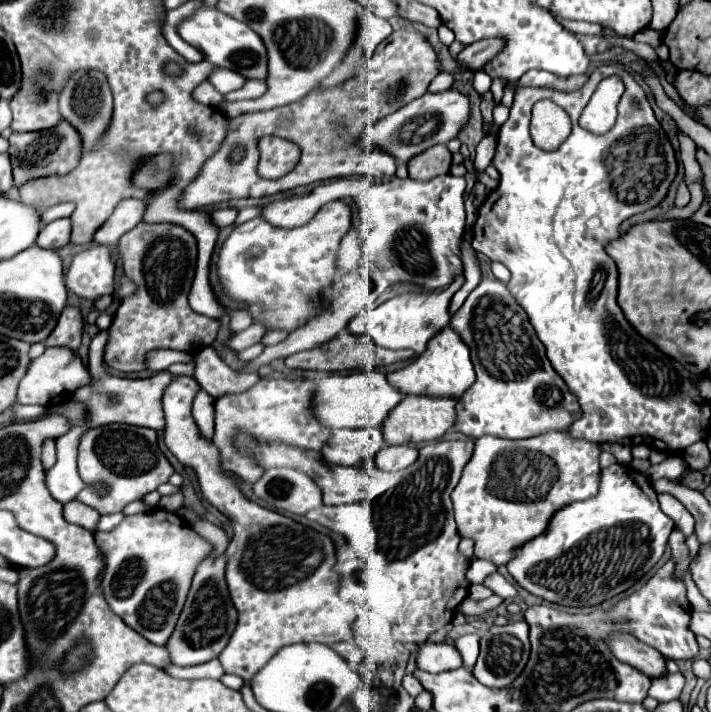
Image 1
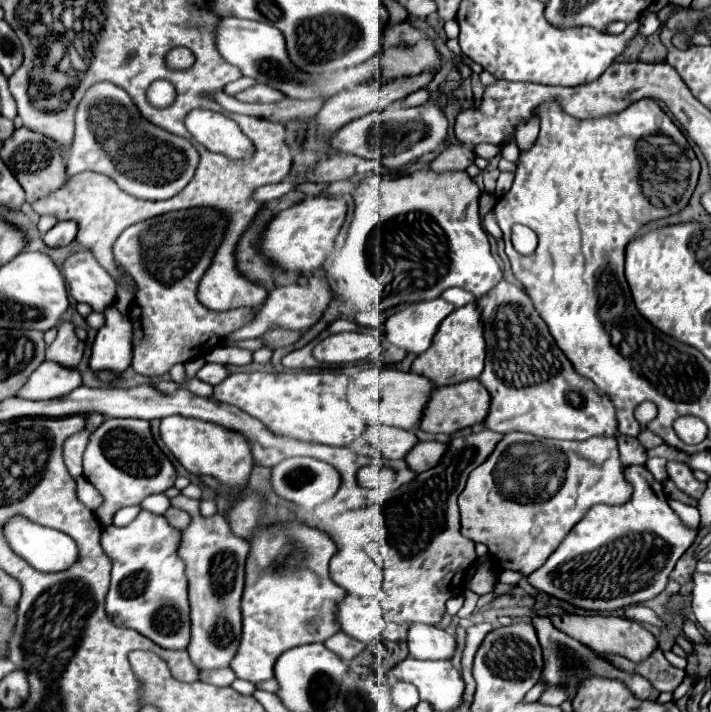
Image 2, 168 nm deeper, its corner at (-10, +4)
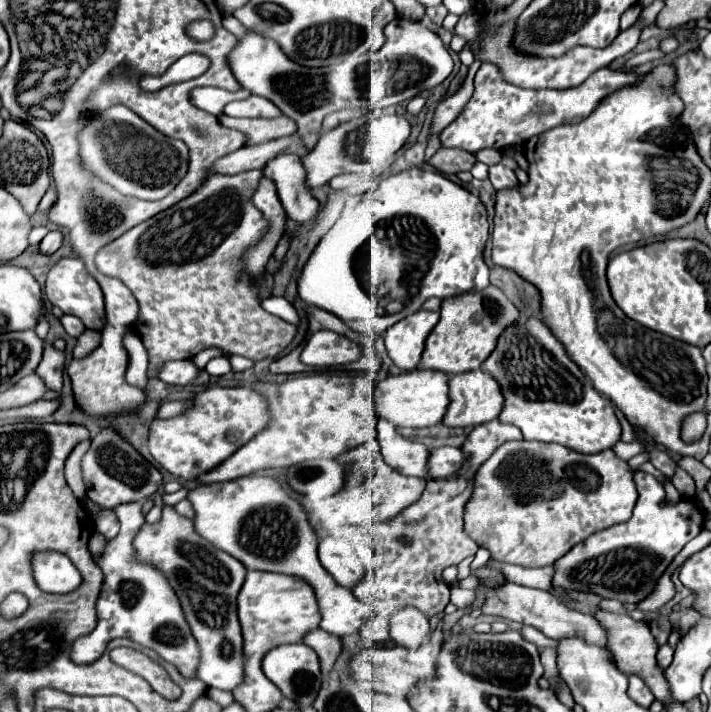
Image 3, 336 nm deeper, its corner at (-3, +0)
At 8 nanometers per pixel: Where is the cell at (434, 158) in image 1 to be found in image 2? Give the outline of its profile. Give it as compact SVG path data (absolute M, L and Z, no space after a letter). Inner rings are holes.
M450 144L446 146L432 162L430 162L430 170L436 172L446 172L446 170L466 170L472 162L474 162L474 152L470 146L466 144Z

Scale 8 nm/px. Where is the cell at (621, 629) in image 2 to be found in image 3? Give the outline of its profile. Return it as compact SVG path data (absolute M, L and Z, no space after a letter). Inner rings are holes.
M505 582L497 590L489 590L481 610L483 610L483 614L501 616L501 618L507 618L507 620L513 620L519 624L529 624L553 640L561 640L567 636L581 636L589 644L607 646L607 632L605 632L605 628L601 628L597 624L597 620L593 620L589 614L581 614L577 610L567 608L561 600L557 600L551 592L545 592L545 590L535 590L535 588L519 586L513 582Z

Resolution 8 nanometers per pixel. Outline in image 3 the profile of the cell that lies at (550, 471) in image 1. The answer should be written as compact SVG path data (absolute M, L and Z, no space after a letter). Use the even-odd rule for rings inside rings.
M505 442L475 474L475 490L465 506L465 530L479 546L485 546L497 562L527 568L549 566L593 532L629 520L637 500L633 474L635 470L617 458L613 450L579 454L553 442Z

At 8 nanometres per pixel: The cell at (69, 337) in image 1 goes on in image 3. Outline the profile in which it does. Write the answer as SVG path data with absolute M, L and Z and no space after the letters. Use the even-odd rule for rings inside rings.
M47 344L45 352L43 352L43 360L35 370L35 374L41 376L47 390L55 390L55 392L61 390L61 386L63 386L63 368L65 368L65 354Z

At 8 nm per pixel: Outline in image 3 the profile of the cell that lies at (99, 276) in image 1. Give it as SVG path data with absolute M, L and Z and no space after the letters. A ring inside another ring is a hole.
M61 258L47 274L45 288L43 288L45 298L61 308L63 314L77 316L87 330L103 330L105 326L105 304L103 304L103 292L97 284L97 280L85 270L85 264L81 258Z

